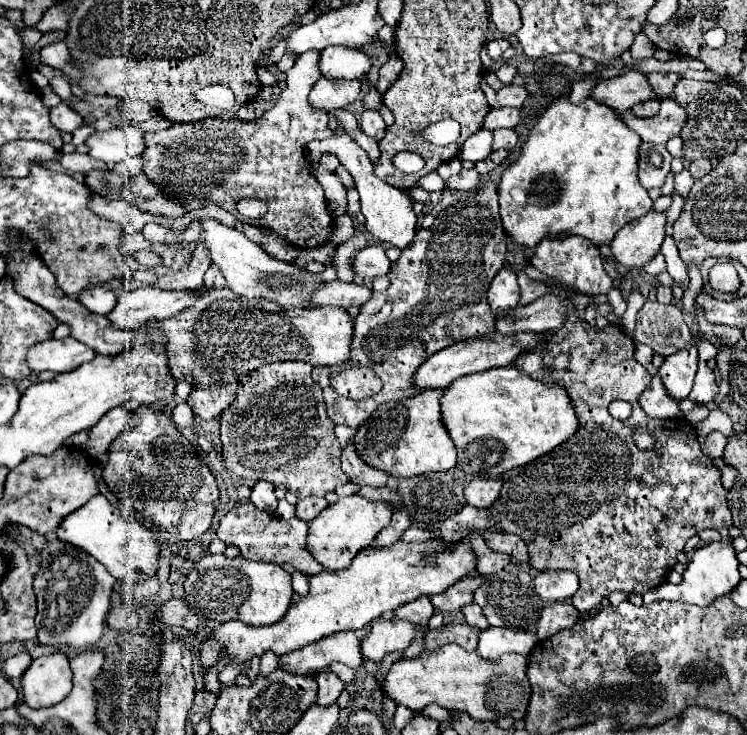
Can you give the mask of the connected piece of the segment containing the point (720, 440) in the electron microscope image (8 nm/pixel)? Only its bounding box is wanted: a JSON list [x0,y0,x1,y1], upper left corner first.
[700,432,728,460]

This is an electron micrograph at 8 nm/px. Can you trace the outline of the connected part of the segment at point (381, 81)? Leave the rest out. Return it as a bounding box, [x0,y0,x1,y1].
[376,55,404,94]

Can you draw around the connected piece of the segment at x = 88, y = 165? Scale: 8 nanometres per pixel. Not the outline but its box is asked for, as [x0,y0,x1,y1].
[60,152,108,174]

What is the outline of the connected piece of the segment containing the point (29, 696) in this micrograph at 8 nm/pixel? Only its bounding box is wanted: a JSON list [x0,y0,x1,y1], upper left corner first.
[22,652,72,708]

